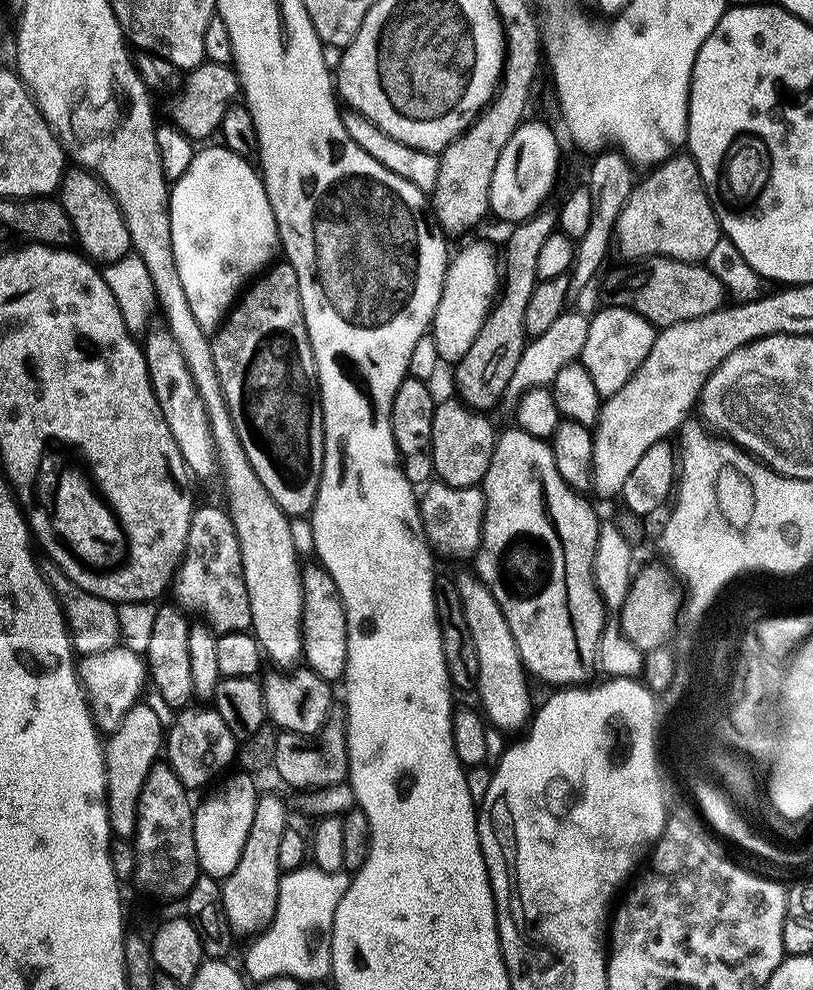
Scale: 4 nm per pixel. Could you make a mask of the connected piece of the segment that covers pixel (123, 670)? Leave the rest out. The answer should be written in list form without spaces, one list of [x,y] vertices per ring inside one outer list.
[[[112,646],[106,654],[97,656],[86,656],[79,661],[80,682],[84,685],[85,692],[88,693],[89,708],[95,718],[97,727],[117,728],[126,722],[126,716],[130,714],[135,704],[141,703],[144,687],[149,687],[150,671],[143,655],[128,651],[123,646]]]

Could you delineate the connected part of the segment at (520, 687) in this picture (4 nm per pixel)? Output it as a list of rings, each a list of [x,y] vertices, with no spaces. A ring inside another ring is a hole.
[[[469,574],[455,577],[454,583],[466,614],[466,626],[470,626],[470,638],[474,638],[474,646],[478,650],[478,697],[480,696],[481,704],[479,707],[493,729],[523,733],[534,715],[534,704],[532,708],[532,692],[528,689],[530,676],[520,657],[518,642],[514,642],[510,622],[506,622],[502,606],[498,606],[494,594],[490,594],[490,590],[480,581],[479,576]]]

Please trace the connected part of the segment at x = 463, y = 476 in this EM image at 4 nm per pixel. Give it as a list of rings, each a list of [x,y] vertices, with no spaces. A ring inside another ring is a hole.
[[[441,399],[436,405],[434,414],[434,438],[432,439],[432,457],[434,470],[439,483],[448,484],[452,488],[480,488],[486,474],[490,470],[490,462],[494,462],[494,450],[498,439],[498,428],[488,421],[489,417],[483,412],[474,412],[463,400]]]

